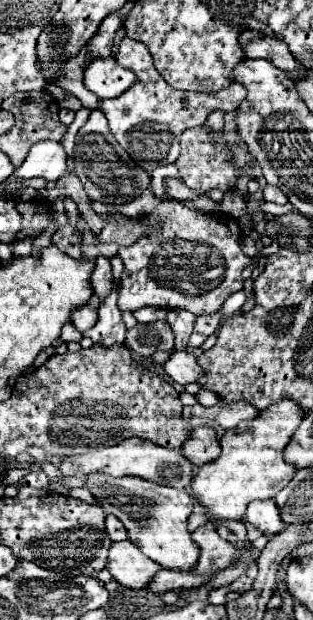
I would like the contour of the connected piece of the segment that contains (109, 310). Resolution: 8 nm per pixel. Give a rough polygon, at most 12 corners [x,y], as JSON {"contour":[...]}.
{"contour":[[118,289],[100,303],[98,323],[84,333],[94,343],[124,343]]}

